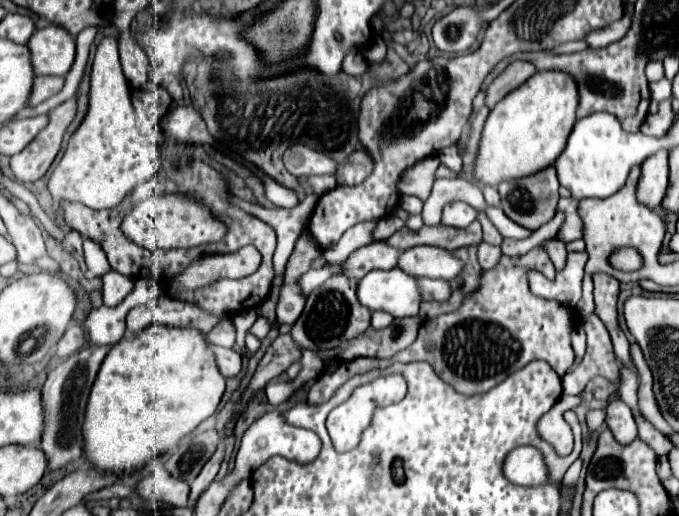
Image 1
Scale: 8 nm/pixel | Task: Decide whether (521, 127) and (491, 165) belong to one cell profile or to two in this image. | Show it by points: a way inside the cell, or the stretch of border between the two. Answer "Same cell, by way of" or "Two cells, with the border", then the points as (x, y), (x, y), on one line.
Same cell, by way of (508, 147)

